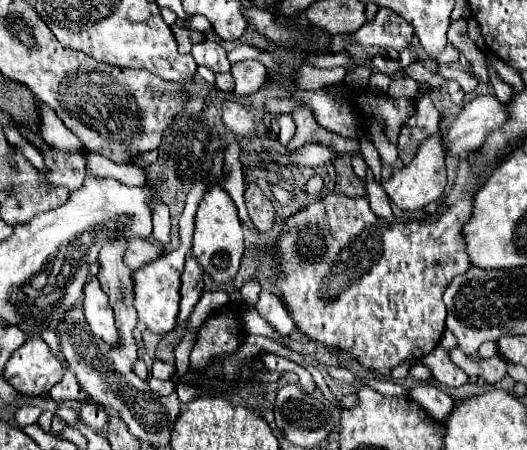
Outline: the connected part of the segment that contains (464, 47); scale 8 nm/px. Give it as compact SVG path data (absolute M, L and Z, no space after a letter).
M465 19L453 21L453 23L449 25L447 41L449 41L461 55L465 55L465 57L473 63L473 73L475 73L477 81L479 81L479 83L489 83L489 75L487 75L487 67L485 67L485 57L483 57L483 53L479 51L479 47L467 37L467 21L465 21Z

